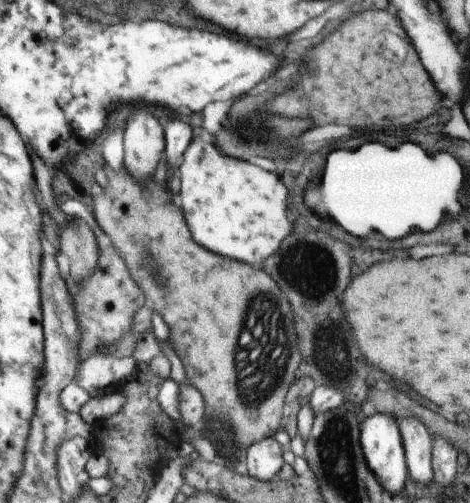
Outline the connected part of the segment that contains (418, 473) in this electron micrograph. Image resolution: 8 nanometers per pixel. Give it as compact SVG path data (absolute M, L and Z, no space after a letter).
M404 418L397 423L401 434L410 483L432 483L433 439L418 418Z

